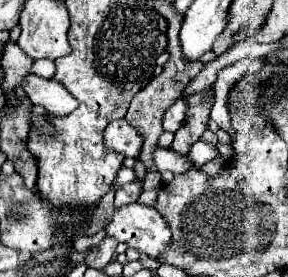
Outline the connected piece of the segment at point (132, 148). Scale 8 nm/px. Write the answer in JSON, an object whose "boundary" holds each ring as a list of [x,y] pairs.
{"boundary":[[[122,118],[122,120],[112,120],[108,124],[108,128],[104,132],[104,142],[110,148],[114,148],[116,152],[130,156],[130,158],[136,158],[140,154],[144,140],[142,140],[140,132]]]}

